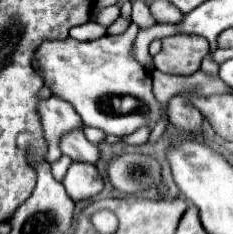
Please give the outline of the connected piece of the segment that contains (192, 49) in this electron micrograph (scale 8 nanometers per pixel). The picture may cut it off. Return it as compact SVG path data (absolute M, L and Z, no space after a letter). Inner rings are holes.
M177 34L163 40L163 50L153 58L155 68L165 74L189 76L199 70L209 44L197 34Z

